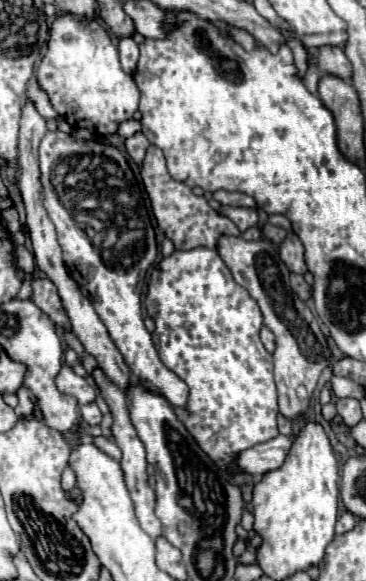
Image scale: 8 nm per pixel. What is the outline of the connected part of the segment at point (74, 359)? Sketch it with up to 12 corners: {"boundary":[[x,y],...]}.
{"boundary":[[70,346],[64,352],[68,362],[80,376],[86,376],[78,354]]}

